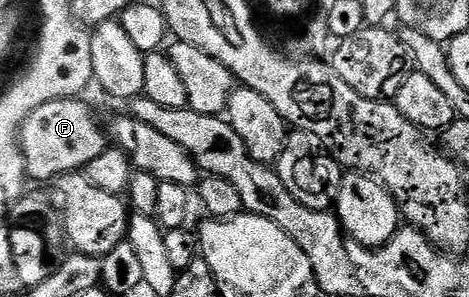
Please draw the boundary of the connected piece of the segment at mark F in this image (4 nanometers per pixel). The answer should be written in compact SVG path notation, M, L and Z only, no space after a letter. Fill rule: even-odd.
M80 97L50 100L26 117L20 127L19 142L29 180L55 181L62 175L83 172L85 165L110 146L105 128L100 128L95 113L83 101Z

